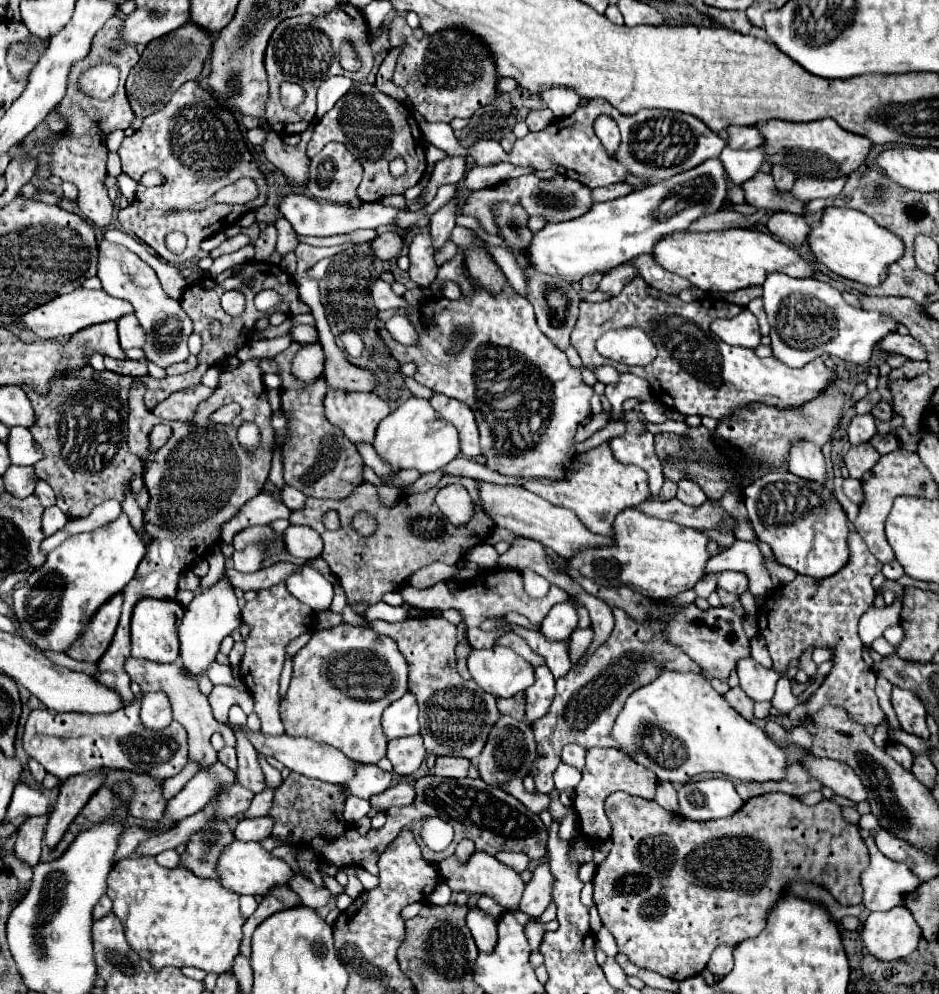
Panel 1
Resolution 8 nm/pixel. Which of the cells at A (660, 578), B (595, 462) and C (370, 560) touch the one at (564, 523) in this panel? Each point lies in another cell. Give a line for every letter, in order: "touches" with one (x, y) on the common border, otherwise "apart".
A: touches (591, 547)
B: touches (567, 508)
C: touches (482, 505)

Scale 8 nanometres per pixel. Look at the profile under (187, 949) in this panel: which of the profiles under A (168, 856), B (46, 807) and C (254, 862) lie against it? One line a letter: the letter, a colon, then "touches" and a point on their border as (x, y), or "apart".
A: touches (163, 866)
B: apart
C: touches (227, 888)

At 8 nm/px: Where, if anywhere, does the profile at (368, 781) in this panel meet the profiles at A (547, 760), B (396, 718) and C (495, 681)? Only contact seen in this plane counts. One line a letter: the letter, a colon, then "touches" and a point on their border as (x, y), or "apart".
A: apart
B: apart
C: apart

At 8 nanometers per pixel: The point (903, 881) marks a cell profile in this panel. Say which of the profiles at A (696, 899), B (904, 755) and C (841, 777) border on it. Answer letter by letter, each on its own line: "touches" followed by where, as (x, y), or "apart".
A: touches (863, 870)
B: apart
C: apart

